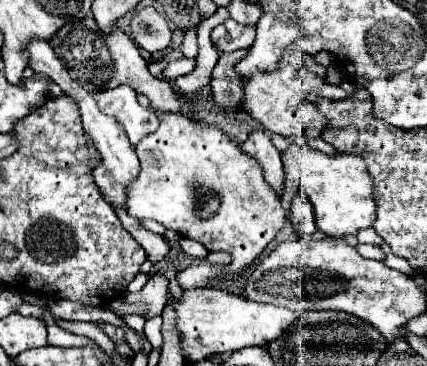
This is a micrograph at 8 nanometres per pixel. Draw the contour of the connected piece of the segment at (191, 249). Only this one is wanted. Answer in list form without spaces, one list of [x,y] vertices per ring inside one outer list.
[[[182,238],[180,240],[180,244],[182,244],[182,250],[188,254],[188,256],[192,256],[192,258],[206,258],[208,256],[208,250],[200,244],[200,242],[194,242],[194,240],[190,240],[190,238]]]

